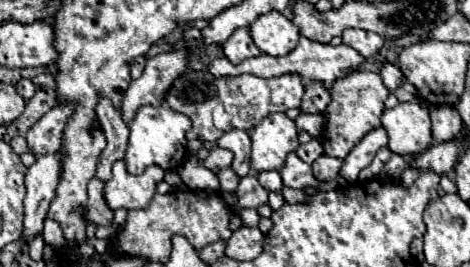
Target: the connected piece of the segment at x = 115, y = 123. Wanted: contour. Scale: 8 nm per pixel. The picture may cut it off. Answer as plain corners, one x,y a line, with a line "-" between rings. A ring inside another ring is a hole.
109,98
97,100
95,114
97,114
97,120
99,120
99,124
105,132
105,138
107,138
107,146
101,154
99,164
97,164
97,178
107,182
113,176
111,174
113,162
125,158
125,150
127,150
127,144
129,144
129,128
121,120
119,112
115,110
113,102
109,102

